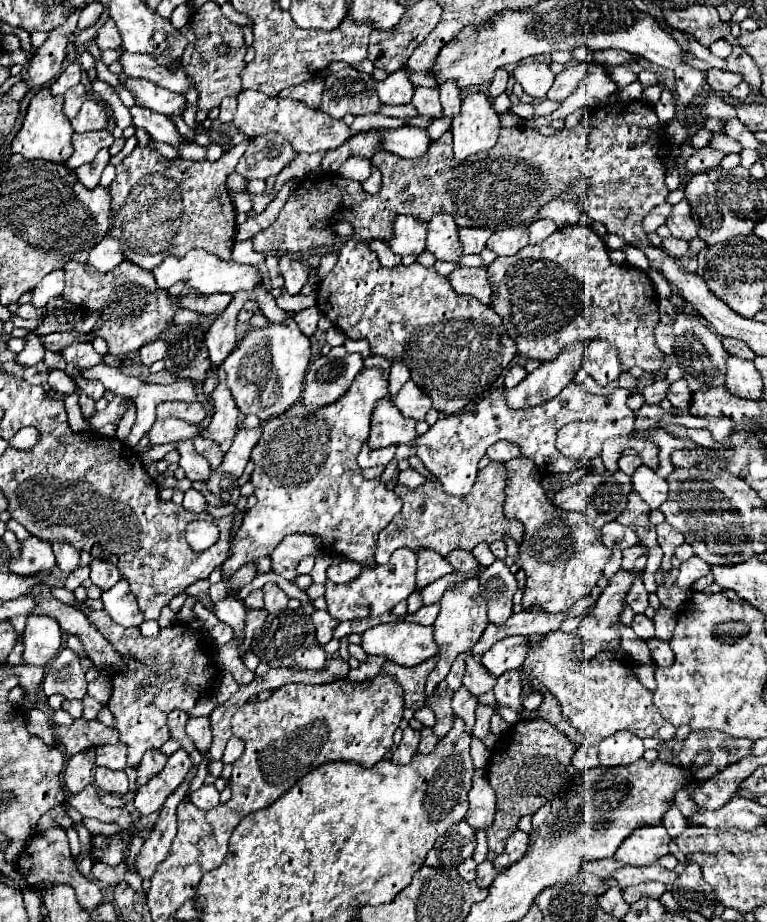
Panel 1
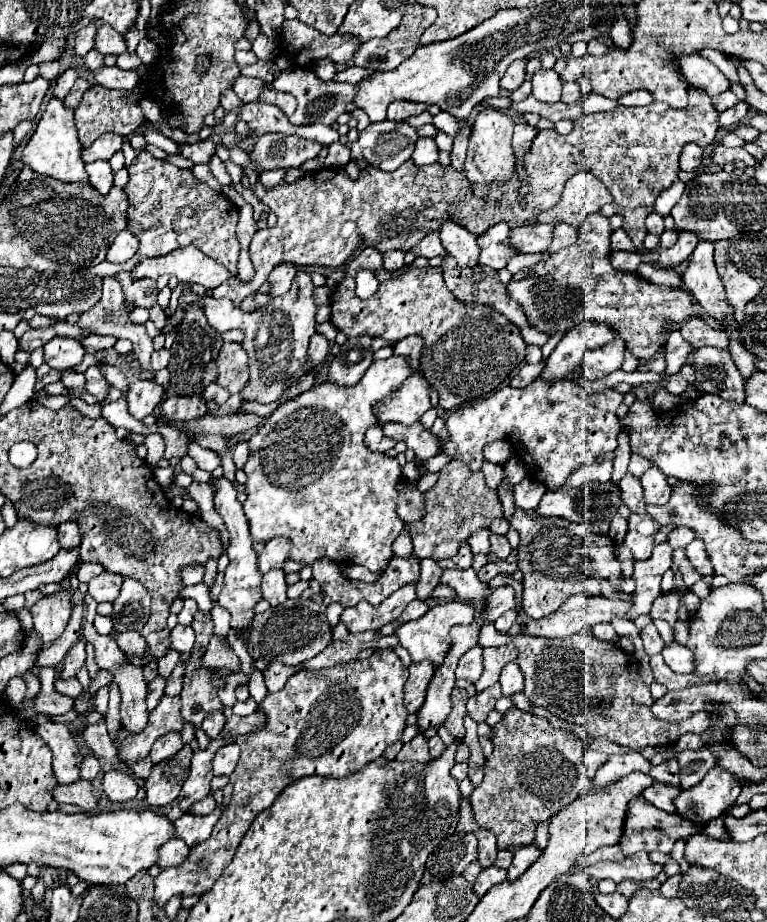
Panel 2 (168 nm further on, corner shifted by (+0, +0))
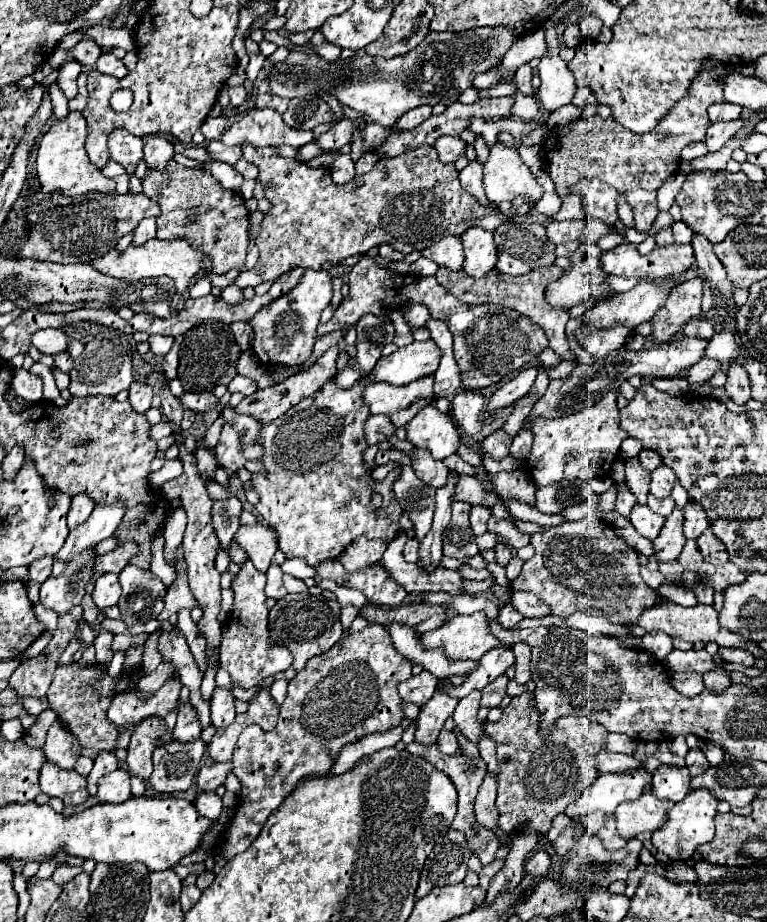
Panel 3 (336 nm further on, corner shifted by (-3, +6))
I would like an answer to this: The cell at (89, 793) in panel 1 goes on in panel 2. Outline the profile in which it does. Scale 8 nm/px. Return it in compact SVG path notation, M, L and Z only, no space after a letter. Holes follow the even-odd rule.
M78 780L72 784L58 784L52 790L52 798L58 804L74 804L82 812L96 810L96 798L92 796L92 782L86 782L86 780Z

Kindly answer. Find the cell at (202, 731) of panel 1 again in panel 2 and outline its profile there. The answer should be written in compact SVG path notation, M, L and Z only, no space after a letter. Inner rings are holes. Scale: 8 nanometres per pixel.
M210 712L210 714L206 714L206 718L202 722L202 730L208 734L208 738L216 738L222 732L224 722L226 722L226 716L222 712Z

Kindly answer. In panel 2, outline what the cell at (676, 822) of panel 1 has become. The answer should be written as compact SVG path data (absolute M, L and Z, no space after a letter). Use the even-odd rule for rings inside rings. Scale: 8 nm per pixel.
M654 780L644 792L642 796L652 802L656 808L664 810L664 812L674 812L674 798L682 792L680 786L674 786L674 784L666 784L666 782L658 782Z

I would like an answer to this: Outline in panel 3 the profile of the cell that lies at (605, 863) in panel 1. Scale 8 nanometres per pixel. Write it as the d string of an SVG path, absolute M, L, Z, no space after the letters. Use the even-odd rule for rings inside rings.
M613 816L607 818L605 826L599 830L599 838L601 838L601 842L603 842L603 846L605 846L607 850L619 850L619 848L625 846L625 840L621 840L621 836L619 836L617 830L615 830L615 820L613 820Z

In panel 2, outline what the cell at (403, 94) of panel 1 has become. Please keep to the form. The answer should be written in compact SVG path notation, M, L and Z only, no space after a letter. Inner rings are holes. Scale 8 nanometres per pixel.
M392 102L388 106L388 120L404 122L410 116L418 116L422 112L426 112L426 106L422 106L422 104L416 104L416 102Z

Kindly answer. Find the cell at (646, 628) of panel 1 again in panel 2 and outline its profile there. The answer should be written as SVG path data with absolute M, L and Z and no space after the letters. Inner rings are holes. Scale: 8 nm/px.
M650 622L642 632L640 632L640 638L642 638L642 644L644 644L644 650L652 656L652 654L658 654L662 652L664 648L664 642L656 630L656 626Z

